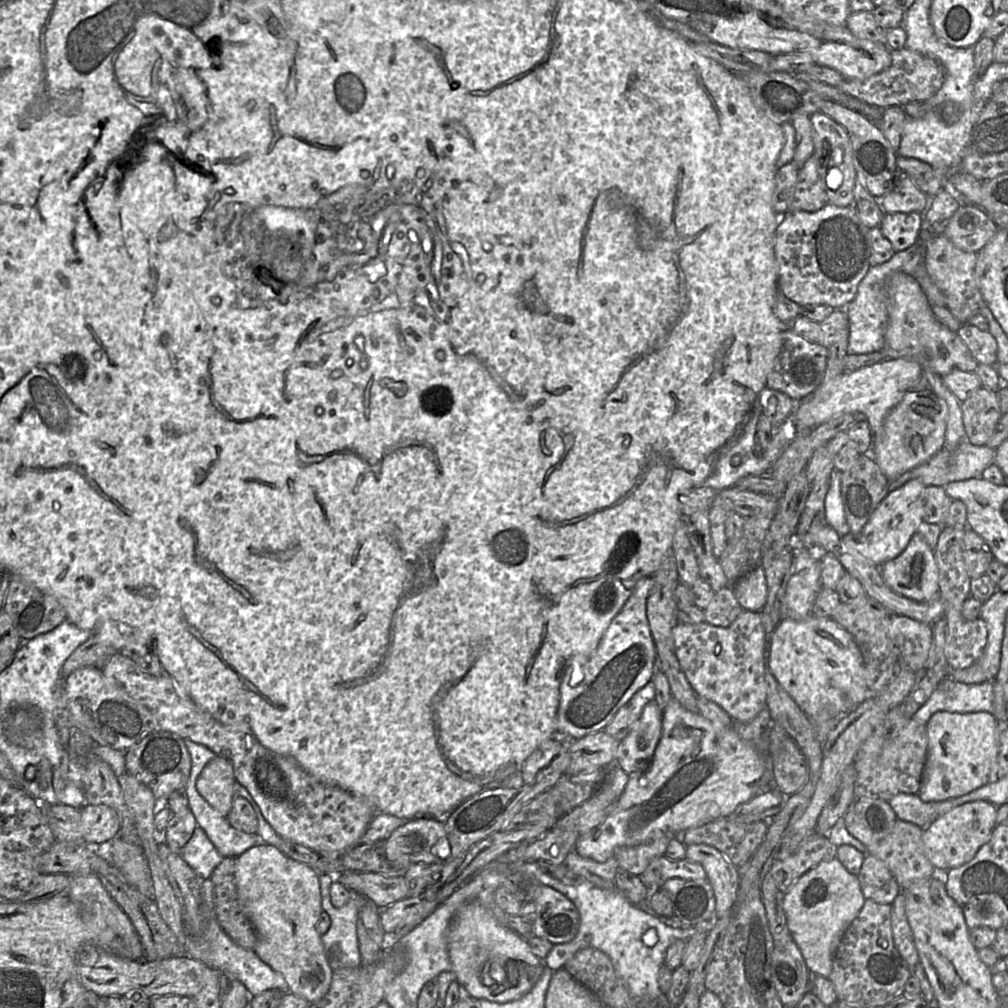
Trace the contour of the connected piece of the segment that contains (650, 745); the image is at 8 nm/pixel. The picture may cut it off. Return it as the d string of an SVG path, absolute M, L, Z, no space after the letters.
M656 700L649 701L639 720L630 725L629 733L619 742L615 764L628 775L649 767L661 737L662 717Z

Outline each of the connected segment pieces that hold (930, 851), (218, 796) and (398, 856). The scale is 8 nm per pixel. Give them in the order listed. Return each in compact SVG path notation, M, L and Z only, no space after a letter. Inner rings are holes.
M973 801L959 805L945 813L922 832L924 853L930 863L939 871L957 868L976 855L985 844L996 826L997 807L986 801Z
M216 755L200 773L196 787L215 810L227 817L233 804L235 783L231 761Z
M412 819L384 840L383 849L394 867L407 868L419 862L445 859L450 854L450 845L444 819Z

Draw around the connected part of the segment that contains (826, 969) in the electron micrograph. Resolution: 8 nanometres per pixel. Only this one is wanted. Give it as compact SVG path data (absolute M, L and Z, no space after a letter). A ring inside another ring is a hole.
M836 857L802 875L785 892L783 899L789 931L808 970L829 978L840 940L865 902L858 877L848 872Z

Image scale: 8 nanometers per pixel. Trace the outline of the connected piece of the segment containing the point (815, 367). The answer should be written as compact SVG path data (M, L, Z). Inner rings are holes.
M784 328L780 335L780 350L774 366L767 376L767 387L787 394L796 402L809 396L823 381L827 368L828 348L810 342L797 335L789 328Z

